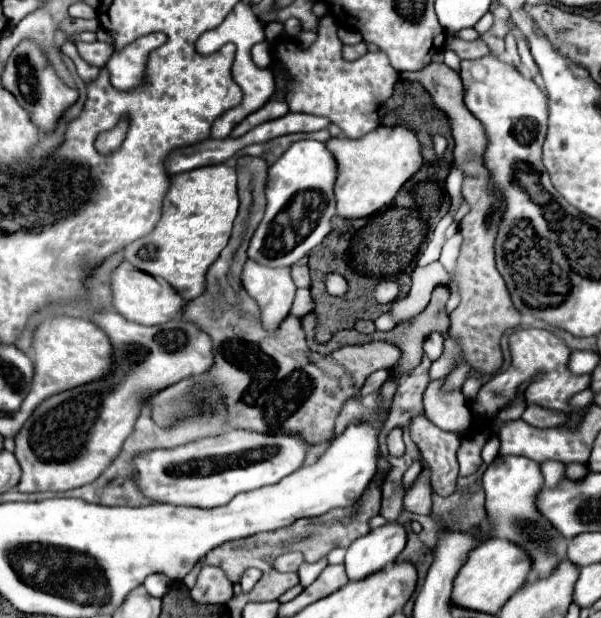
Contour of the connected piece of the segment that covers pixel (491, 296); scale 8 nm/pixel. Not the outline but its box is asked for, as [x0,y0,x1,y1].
[400,64,520,376]

